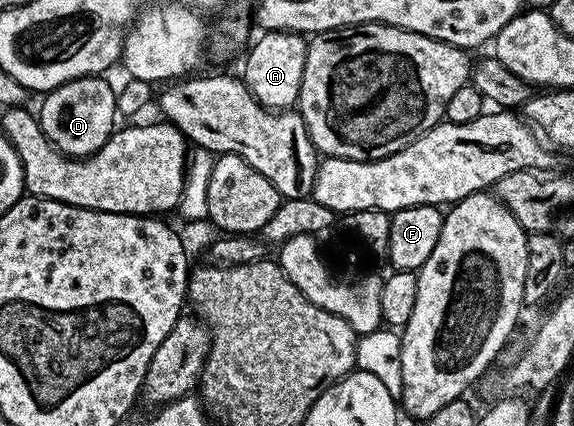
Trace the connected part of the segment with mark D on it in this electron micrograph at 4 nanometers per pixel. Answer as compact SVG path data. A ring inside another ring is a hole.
M103 76L79 77L76 81L67 81L58 86L57 89L49 89L43 94L40 105L40 113L38 112L38 120L40 129L46 135L46 139L50 139L52 146L58 152L64 154L65 157L89 157L94 151L98 151L98 147L102 147L106 143L106 139L112 136L117 128L118 122L118 104L117 90L110 82L104 81Z

